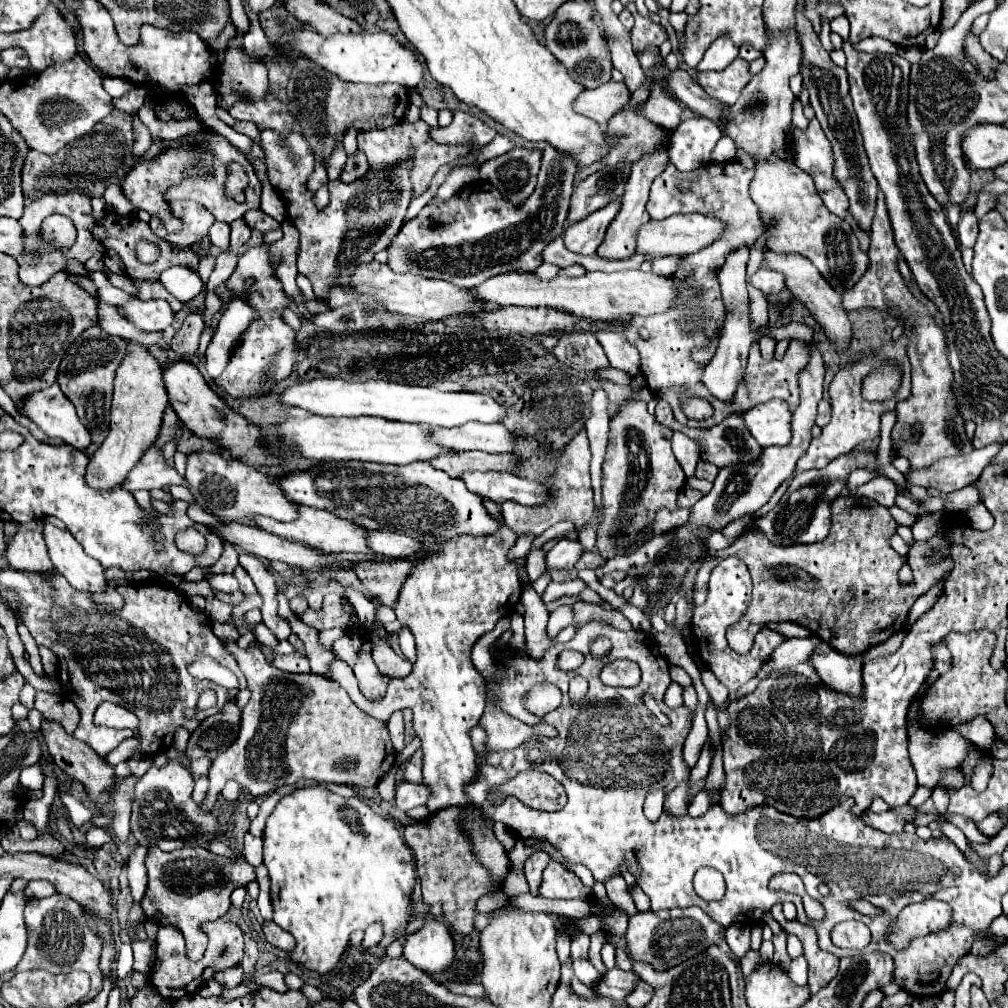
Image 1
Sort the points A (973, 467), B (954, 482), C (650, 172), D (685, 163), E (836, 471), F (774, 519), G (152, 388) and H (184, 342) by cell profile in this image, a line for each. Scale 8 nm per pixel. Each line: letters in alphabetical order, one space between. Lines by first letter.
A B
C
D
E F
G
H

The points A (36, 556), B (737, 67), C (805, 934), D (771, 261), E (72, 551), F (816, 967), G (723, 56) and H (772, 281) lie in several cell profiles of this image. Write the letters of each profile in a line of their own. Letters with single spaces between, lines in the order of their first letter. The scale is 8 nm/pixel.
A
B
C F
D
E
G
H

